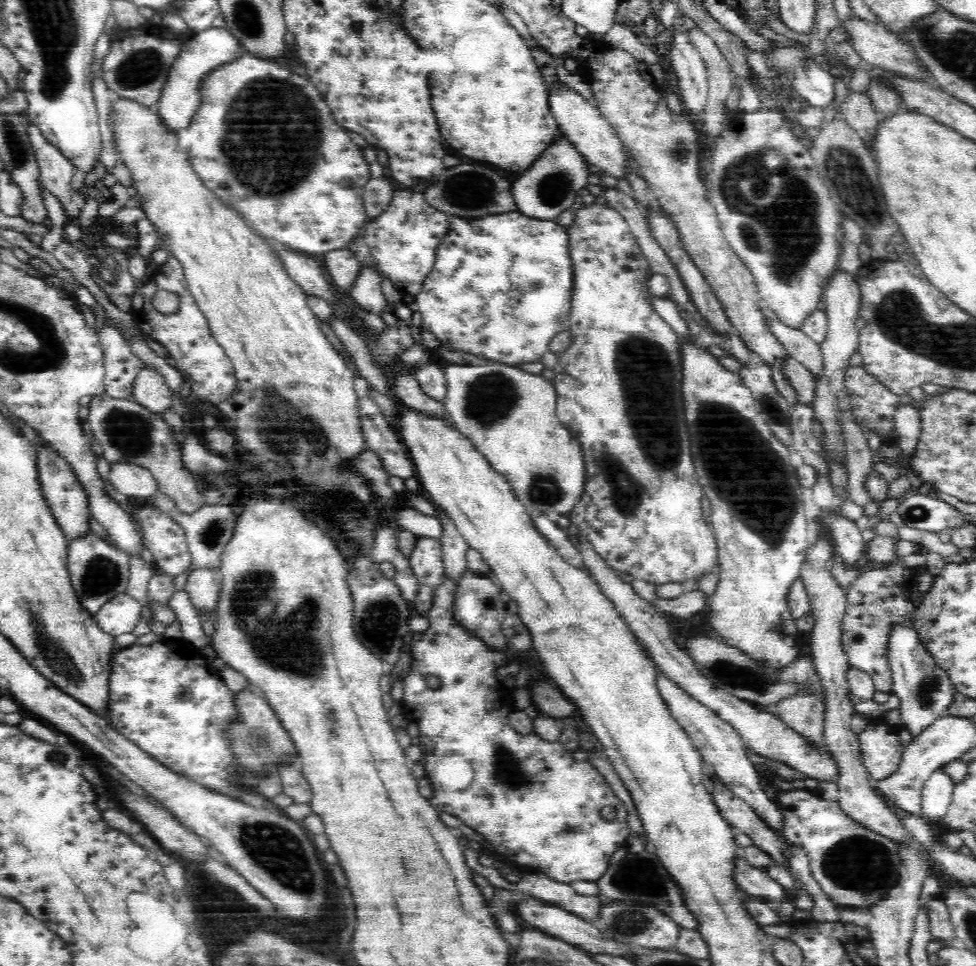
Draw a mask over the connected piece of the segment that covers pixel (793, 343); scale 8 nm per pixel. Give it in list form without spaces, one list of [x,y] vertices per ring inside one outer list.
[[[768,320],[770,332],[778,342],[788,351],[789,357],[802,363],[815,376],[823,369],[823,358],[820,345],[808,338],[804,331],[790,328],[780,321]]]

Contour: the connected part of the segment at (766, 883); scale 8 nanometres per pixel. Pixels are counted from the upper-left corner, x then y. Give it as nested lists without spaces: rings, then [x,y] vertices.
[[[738,857],[736,868],[736,880],[738,889],[741,889],[749,897],[770,898],[770,902],[778,907],[778,902],[784,902],[786,889],[774,878],[768,877],[759,868],[754,868],[744,859]]]

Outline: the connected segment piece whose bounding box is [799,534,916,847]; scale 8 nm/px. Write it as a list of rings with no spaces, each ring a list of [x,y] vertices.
[[[826,534],[818,537],[814,546],[806,550],[807,558],[799,578],[806,589],[810,610],[815,620],[814,627],[806,640],[810,643],[814,670],[822,681],[825,694],[823,700],[825,704],[823,746],[830,751],[834,762],[838,763],[838,780],[835,781],[839,788],[837,803],[850,818],[864,825],[867,829],[892,838],[894,842],[906,843],[906,846],[911,847],[916,844],[916,840],[910,836],[909,829],[905,828],[904,820],[901,820],[901,817],[893,812],[890,805],[881,799],[876,789],[872,790],[872,783],[875,783],[876,780],[868,778],[867,768],[864,766],[863,760],[860,760],[858,735],[850,729],[850,719],[855,714],[855,704],[848,697],[850,690],[846,672],[851,664],[842,648],[841,639],[842,618],[844,618],[847,606],[847,591],[841,589],[832,577],[830,571],[832,549]]]

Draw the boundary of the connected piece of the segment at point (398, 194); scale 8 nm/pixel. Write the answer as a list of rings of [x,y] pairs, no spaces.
[[[396,188],[388,208],[365,224],[362,236],[375,264],[402,295],[415,297],[421,291],[422,283],[433,270],[437,248],[448,232],[449,218],[450,215],[428,205],[424,194]]]

